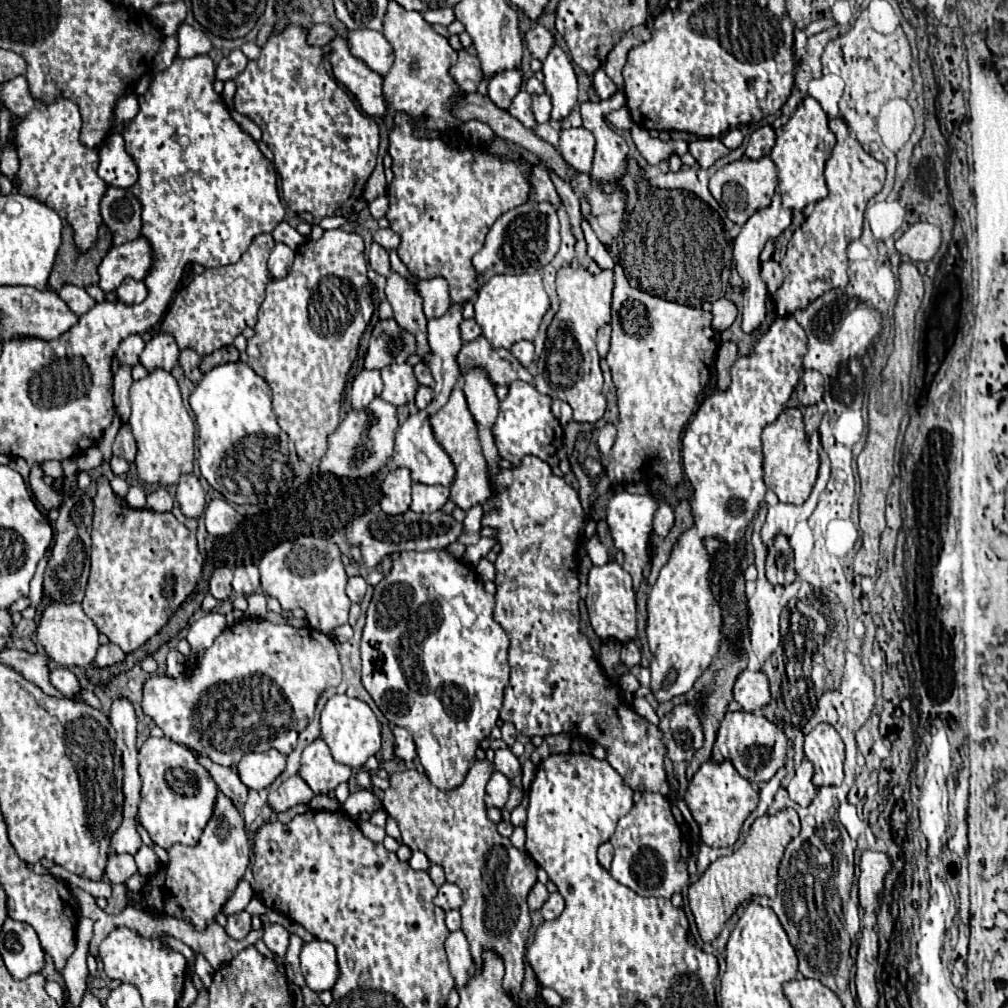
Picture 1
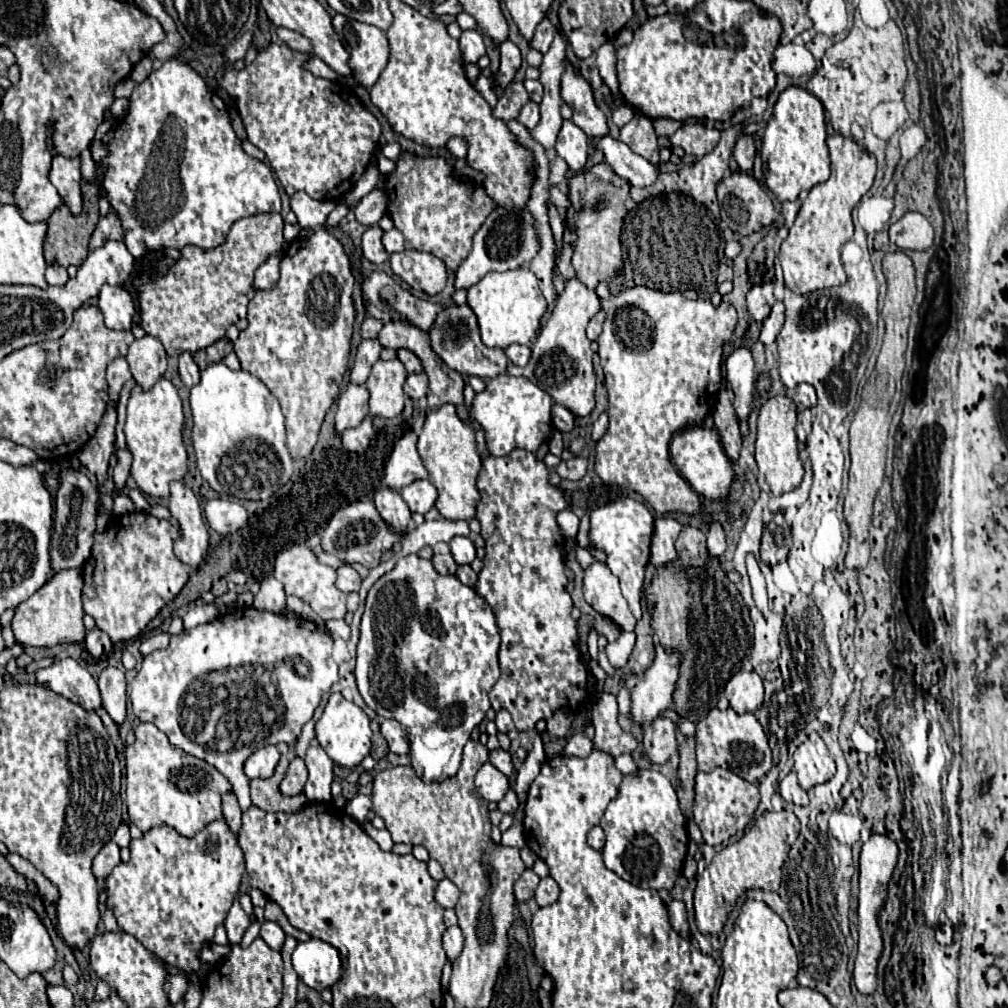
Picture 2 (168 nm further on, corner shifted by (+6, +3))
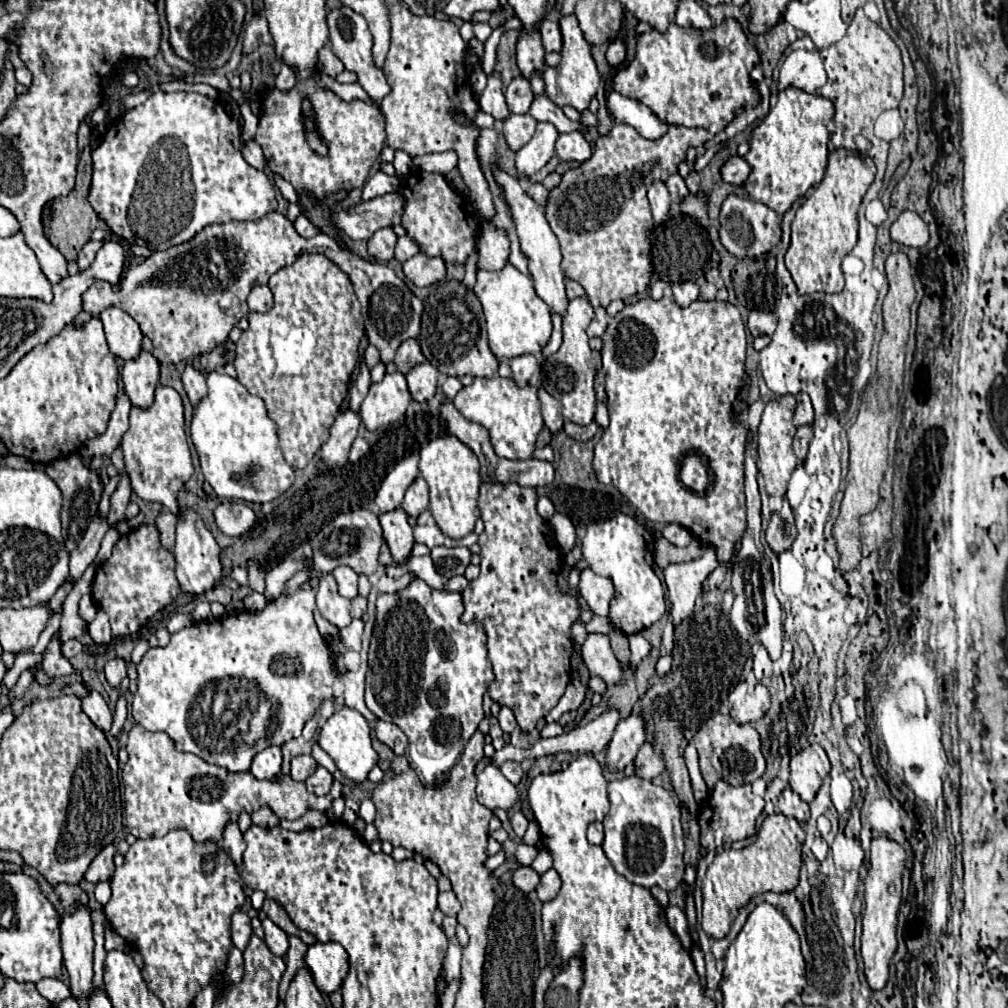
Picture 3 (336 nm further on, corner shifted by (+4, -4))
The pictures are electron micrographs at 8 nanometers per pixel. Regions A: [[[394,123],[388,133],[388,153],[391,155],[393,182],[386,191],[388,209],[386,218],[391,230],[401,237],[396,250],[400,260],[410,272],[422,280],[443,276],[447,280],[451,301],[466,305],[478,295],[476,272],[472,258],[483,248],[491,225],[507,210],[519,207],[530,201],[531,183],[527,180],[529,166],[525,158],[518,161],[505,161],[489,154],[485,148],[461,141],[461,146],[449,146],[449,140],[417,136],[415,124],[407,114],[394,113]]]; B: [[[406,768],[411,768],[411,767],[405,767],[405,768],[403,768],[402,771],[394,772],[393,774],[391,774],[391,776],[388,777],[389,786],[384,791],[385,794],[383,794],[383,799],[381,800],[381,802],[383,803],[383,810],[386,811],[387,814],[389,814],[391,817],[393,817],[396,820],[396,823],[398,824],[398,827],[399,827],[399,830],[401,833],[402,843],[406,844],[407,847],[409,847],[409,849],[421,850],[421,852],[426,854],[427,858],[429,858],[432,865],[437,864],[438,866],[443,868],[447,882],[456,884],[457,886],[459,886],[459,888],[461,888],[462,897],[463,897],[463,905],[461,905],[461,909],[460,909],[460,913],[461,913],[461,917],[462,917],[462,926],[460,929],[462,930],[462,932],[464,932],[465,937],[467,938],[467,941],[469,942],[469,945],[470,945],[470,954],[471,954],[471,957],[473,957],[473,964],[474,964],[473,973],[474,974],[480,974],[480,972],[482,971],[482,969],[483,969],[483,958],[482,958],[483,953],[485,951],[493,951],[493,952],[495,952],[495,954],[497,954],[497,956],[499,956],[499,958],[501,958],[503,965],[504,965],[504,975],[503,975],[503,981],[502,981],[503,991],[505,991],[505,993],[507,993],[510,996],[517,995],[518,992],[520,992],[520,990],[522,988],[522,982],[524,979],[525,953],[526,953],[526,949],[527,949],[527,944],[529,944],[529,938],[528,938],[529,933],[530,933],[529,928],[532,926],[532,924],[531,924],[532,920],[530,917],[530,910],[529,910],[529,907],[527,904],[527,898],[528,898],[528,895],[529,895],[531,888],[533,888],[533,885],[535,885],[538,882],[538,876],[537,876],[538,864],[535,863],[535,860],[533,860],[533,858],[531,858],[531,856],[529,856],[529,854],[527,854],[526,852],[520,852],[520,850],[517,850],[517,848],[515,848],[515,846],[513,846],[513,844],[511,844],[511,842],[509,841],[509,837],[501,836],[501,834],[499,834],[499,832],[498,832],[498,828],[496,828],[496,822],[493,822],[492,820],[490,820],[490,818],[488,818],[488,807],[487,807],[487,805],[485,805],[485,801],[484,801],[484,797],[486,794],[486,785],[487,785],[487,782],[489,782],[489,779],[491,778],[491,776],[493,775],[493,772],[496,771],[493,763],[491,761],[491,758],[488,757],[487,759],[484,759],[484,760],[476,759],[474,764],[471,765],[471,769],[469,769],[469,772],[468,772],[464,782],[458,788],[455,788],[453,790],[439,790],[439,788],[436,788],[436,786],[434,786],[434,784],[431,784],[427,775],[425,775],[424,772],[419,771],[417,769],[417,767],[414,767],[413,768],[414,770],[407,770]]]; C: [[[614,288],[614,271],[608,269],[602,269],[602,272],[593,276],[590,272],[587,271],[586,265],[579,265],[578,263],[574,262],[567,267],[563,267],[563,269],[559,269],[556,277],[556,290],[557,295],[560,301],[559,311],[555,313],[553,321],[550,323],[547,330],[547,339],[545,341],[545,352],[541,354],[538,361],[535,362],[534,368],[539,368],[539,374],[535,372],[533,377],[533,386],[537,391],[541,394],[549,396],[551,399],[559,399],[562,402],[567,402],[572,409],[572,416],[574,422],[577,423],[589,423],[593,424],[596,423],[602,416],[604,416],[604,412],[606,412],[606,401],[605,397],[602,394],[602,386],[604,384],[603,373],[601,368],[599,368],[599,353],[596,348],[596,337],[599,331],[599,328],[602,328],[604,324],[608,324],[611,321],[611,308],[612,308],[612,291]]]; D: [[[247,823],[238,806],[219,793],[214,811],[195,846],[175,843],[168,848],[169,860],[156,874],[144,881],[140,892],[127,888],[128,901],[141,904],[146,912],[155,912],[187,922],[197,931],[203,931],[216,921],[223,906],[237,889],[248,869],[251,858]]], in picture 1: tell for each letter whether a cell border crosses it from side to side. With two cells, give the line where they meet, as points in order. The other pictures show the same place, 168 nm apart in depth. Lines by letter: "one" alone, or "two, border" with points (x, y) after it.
A: one
B: one
C: one
D: one

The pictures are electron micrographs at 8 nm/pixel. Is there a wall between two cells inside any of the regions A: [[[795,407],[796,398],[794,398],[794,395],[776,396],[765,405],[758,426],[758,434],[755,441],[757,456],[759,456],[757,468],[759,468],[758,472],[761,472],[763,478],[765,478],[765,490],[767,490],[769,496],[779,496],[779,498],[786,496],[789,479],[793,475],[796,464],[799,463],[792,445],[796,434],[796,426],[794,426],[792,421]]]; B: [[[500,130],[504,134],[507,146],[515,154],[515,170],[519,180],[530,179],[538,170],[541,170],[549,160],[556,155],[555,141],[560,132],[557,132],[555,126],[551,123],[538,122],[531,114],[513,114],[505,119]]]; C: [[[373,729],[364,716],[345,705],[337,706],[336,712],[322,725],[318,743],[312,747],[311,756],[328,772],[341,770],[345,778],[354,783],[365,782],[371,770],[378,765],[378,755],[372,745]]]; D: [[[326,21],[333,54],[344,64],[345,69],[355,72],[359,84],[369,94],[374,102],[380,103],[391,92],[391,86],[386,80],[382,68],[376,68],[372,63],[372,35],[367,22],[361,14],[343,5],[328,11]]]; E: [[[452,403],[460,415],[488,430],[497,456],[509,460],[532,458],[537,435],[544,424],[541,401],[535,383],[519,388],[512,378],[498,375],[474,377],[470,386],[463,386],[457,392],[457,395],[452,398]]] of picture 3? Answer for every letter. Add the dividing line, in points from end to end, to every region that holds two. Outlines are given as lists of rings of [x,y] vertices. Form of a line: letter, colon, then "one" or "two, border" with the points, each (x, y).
A: one
B: two, border (538, 122), (530, 139), (515, 152)
C: two, border (318, 743), (328, 756), (338, 769)
D: one
E: one

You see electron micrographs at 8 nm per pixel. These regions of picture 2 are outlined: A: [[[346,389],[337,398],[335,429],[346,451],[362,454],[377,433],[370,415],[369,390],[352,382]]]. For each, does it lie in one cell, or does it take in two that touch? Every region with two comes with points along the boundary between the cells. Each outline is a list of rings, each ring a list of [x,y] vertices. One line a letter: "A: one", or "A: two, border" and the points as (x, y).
A: two, border (369, 414), (356, 425), (344, 428), (339, 433)

